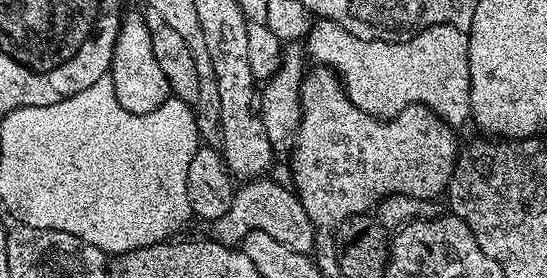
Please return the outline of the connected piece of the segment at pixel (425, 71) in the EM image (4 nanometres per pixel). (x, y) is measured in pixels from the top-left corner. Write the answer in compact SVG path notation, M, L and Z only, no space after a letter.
M318 19L313 22L309 40L305 42L306 52L311 62L324 65L328 69L333 69L338 74L338 78L342 80L342 88L346 90L346 94L352 99L352 103L356 103L356 107L360 107L360 111L371 113L372 116L379 119L389 119L397 117L400 111L404 111L410 105L427 105L429 109L437 113L450 125L461 127L465 121L471 120L470 115L470 68L468 67L468 47L470 45L458 45L458 29L451 25L433 25L427 29L421 29L419 33L409 37L407 41L365 41L356 38L344 29L342 25L338 25L335 21Z

